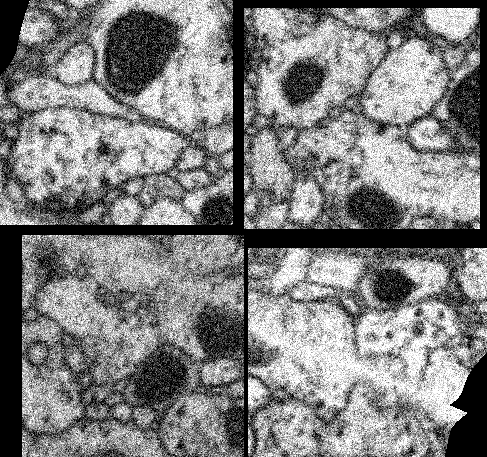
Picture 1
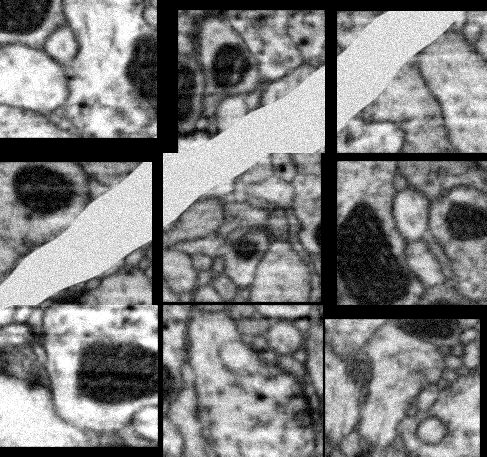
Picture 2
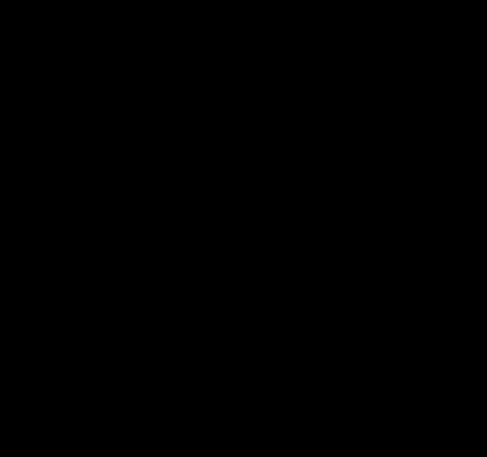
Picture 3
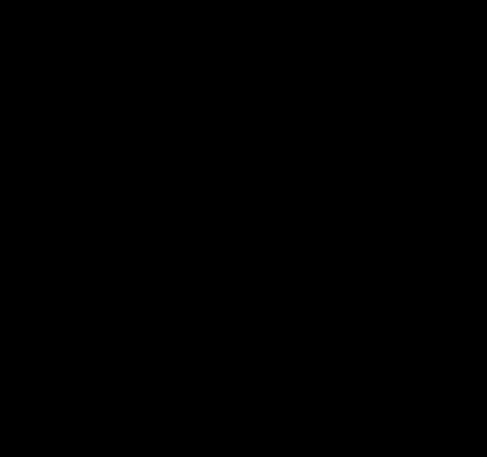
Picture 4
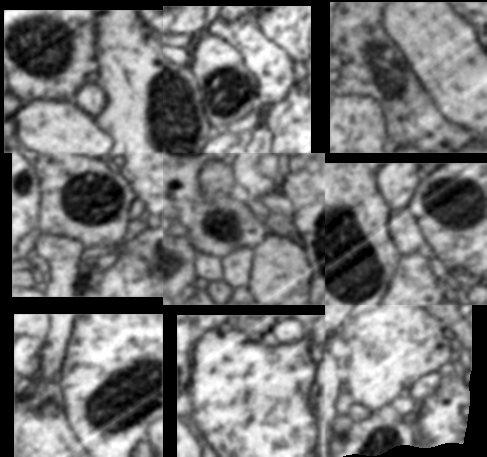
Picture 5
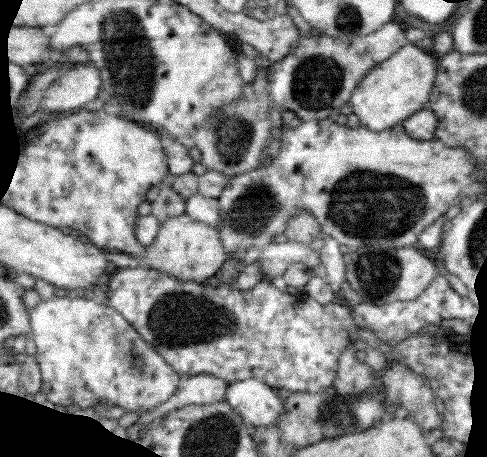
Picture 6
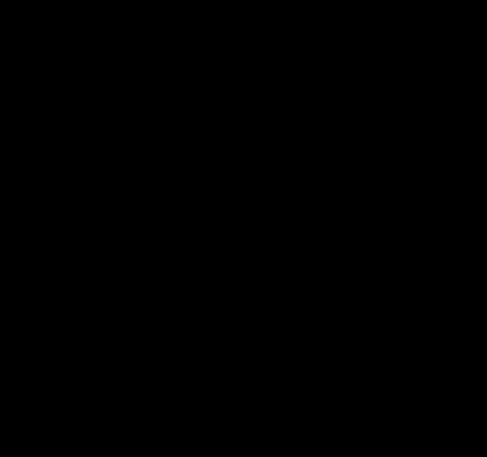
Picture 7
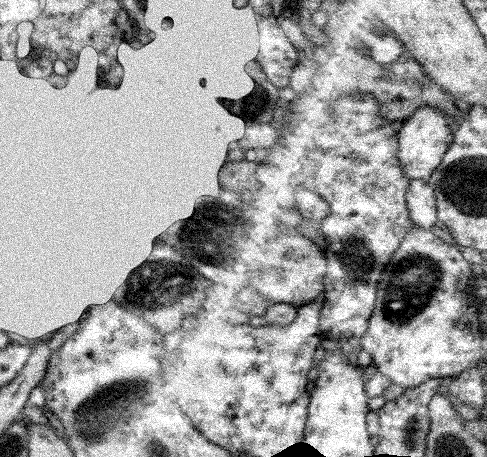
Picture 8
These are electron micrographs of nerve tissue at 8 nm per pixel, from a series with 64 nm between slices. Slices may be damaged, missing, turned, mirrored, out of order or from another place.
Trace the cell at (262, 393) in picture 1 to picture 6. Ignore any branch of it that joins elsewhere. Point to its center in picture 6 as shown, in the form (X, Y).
(259, 405)

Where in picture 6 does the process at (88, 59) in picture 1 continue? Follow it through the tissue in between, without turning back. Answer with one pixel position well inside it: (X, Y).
(78, 85)

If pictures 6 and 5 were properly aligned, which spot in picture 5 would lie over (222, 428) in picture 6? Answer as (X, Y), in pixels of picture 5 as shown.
(440, 196)

